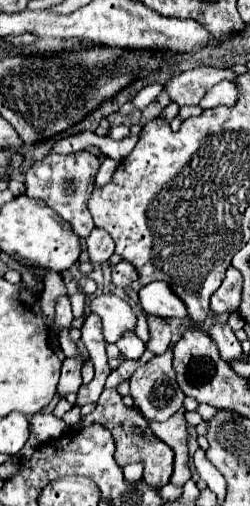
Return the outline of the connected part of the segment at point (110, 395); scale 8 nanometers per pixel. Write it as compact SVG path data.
M104 389L96 409L82 417L82 423L78 427L86 427L88 423L104 423L104 427L108 427L116 439L116 461L120 463L120 467L126 467L128 463L134 461L142 461L144 463L144 481L148 481L148 485L152 487L164 487L170 477L172 477L172 463L174 463L174 451L162 443L148 427L146 419L136 411L130 409L122 403L122 397L116 389Z

